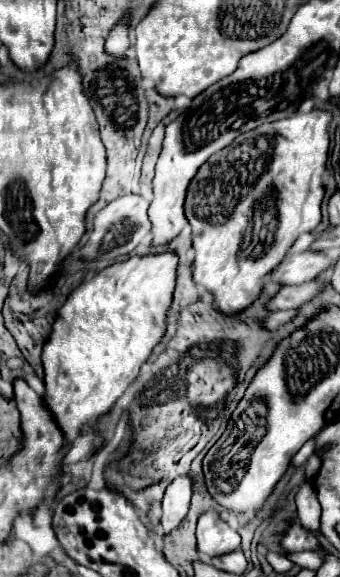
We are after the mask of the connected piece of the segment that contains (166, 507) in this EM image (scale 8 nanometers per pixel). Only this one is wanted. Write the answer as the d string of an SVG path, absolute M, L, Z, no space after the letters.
M190 475L176 477L168 485L164 501L162 501L162 511L164 511L162 527L164 527L164 533L168 533L168 531L172 531L174 527L180 525L180 521L188 513L190 499L192 499L192 477Z

